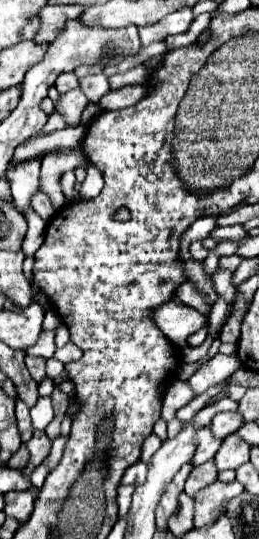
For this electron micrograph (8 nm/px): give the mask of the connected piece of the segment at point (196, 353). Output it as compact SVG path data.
M209 335L209 337L203 341L203 345L199 345L199 347L185 347L185 349L183 349L183 359L185 359L185 363L197 363L199 359L203 359L203 357L207 355L213 339L215 339L215 337Z

